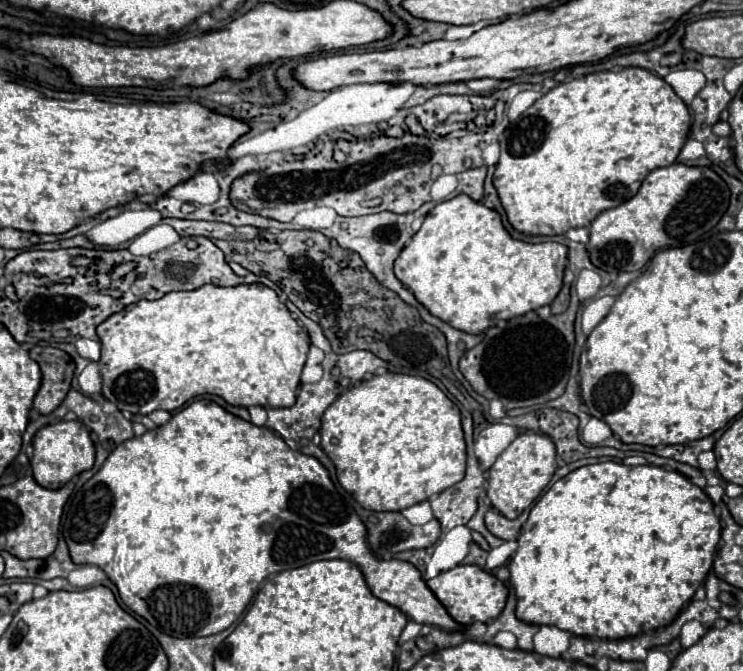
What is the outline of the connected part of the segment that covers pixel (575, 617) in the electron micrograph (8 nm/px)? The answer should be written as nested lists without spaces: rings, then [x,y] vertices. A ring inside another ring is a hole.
[[[615,461],[579,467],[579,469],[571,471],[567,477],[553,483],[553,487],[535,503],[535,507],[529,513],[527,523],[521,529],[521,535],[517,539],[519,549],[515,551],[515,555],[509,563],[509,571],[511,571],[509,581],[517,595],[517,617],[531,625],[553,625],[571,635],[597,637],[597,639],[627,639],[627,637],[643,635],[645,631],[655,631],[655,629],[667,627],[675,621],[675,617],[681,613],[681,609],[693,599],[695,591],[703,585],[707,573],[713,567],[719,539],[721,539],[721,523],[719,523],[719,517],[715,515],[711,499],[707,497],[707,493],[703,489],[693,485],[681,473],[667,471],[667,469],[655,467],[655,465],[627,467],[627,465],[615,463]]]

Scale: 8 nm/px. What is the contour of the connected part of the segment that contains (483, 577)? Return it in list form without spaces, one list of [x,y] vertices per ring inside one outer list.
[[[457,565],[455,569],[439,573],[435,579],[427,581],[427,587],[435,593],[435,597],[441,601],[441,605],[447,609],[447,613],[459,623],[459,625],[471,625],[471,623],[489,623],[505,607],[507,601],[507,587],[493,577],[491,573],[483,571],[477,565]]]

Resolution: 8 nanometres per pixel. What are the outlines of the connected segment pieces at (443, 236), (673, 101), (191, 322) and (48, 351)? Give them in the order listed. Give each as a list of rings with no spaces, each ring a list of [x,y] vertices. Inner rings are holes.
[[[457,195],[449,201],[435,205],[425,217],[421,229],[411,237],[409,245],[395,261],[397,279],[415,295],[415,299],[427,307],[427,311],[451,327],[469,335],[479,335],[493,327],[499,319],[513,319],[535,311],[543,305],[551,305],[563,285],[563,271],[567,263],[567,247],[555,241],[525,243],[513,239],[501,223],[497,211],[487,209],[483,203],[473,201],[467,195]]]
[[[639,67],[591,73],[547,91],[499,135],[501,157],[493,185],[515,231],[565,235],[569,229],[589,227],[599,213],[635,197],[651,171],[673,165],[687,141],[689,127],[689,107],[655,73]]]
[[[203,285],[195,291],[167,293],[157,301],[141,299],[103,321],[97,335],[101,341],[103,397],[115,403],[119,411],[133,415],[149,415],[159,409],[171,413],[205,393],[217,395],[235,407],[289,407],[295,403],[301,369],[309,353],[307,331],[291,319],[277,293],[265,285]]]
[[[35,345],[31,347],[29,355],[33,357],[33,361],[39,363],[43,373],[43,383],[35,395],[33,407],[41,415],[49,415],[61,405],[61,401],[69,393],[75,363],[67,353],[51,345]]]

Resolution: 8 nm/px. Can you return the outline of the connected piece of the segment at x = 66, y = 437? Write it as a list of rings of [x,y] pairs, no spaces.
[[[59,421],[55,425],[47,425],[35,433],[33,439],[33,477],[45,489],[59,489],[75,475],[89,471],[95,463],[95,447],[89,437],[87,427],[81,421]]]

